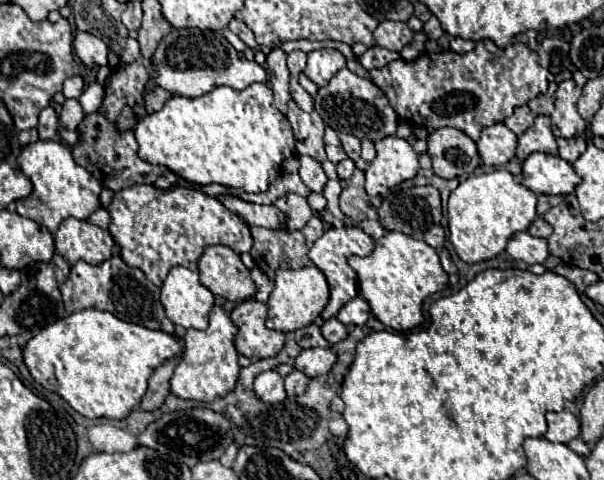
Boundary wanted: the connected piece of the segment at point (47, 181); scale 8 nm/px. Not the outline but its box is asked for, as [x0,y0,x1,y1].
[16,141,102,233]

